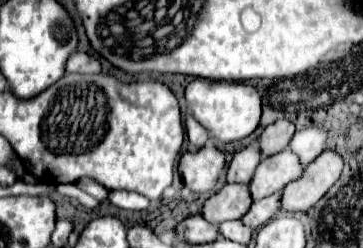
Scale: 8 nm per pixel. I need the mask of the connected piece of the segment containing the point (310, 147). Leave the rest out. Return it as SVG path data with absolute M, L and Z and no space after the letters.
M321 127L301 129L289 141L289 149L299 157L301 165L309 165L325 147L327 133Z

